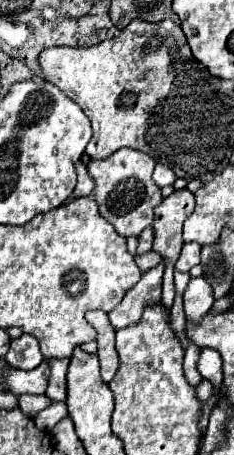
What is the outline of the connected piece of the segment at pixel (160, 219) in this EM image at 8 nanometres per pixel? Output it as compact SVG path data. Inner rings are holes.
M181 189L171 193L167 199L161 201L155 213L153 221L153 231L155 231L155 241L153 241L153 251L161 253L165 257L165 271L162 285L162 303L168 311L171 310L175 297L174 267L177 255L183 245L181 229L183 221L193 213L195 207L195 197L191 191Z

